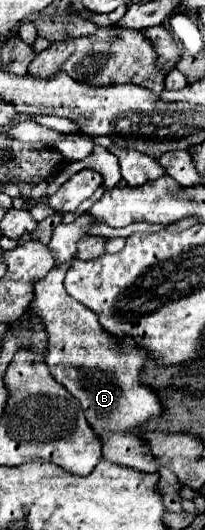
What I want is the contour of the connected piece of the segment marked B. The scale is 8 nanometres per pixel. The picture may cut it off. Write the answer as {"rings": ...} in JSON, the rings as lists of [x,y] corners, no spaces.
{"rings":[[[70,263],[52,268],[42,280],[34,282],[34,300],[28,306],[28,312],[42,320],[48,334],[46,366],[52,376],[76,396],[88,424],[98,436],[104,432],[132,432],[148,422],[148,418],[162,414],[156,394],[138,382],[146,356],[128,340],[116,340],[104,332],[96,314],[64,290],[62,282]]]}

